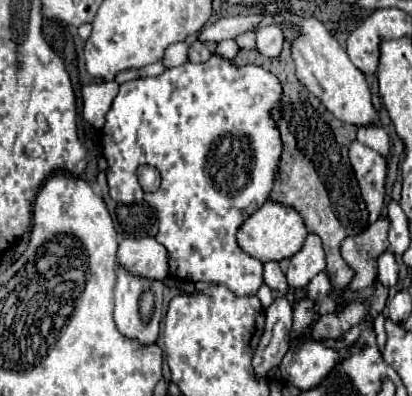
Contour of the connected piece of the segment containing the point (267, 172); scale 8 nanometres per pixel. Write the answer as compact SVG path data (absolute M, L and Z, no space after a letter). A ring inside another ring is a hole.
M211 57L207 63L185 63L181 67L173 67L167 69L165 73L161 73L159 77L145 77L145 79L135 79L129 83L123 83L119 87L117 97L113 99L113 105L107 113L107 123L101 129L101 147L103 147L103 157L107 159L107 185L109 185L109 195L113 201L117 203L137 203L137 201L145 201L151 207L155 207L157 217L159 217L159 231L157 231L157 241L167 249L169 255L169 275L187 281L187 283L197 283L197 281L205 281L205 283L213 283L213 285L225 285L229 287L229 291L233 291L235 295L255 295L257 289L263 285L263 263L251 255L247 255L239 243L237 243L237 229L249 219L249 215L253 215L269 197L269 191L273 189L273 179L275 179L275 171L277 171L277 163L281 157L281 137L279 131L275 127L275 123L269 119L269 111L273 107L273 103L277 103L281 99L281 83L279 79L255 65L247 65L247 67L233 67L227 59L219 59L219 57ZM145 163L145 165L153 165L159 173L161 173L161 187L155 193L143 193L141 185L137 181L137 167Z

